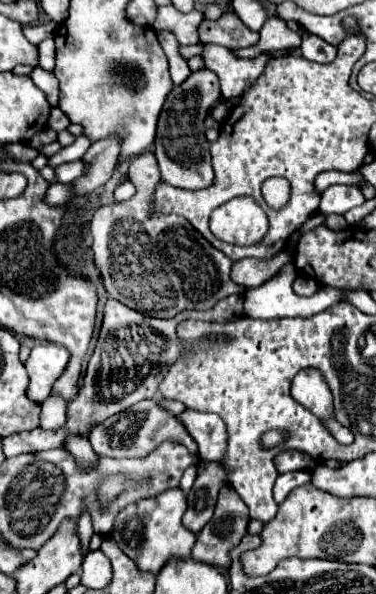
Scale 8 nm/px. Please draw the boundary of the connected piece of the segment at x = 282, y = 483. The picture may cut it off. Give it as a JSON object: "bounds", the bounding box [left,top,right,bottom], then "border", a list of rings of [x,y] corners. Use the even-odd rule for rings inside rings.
{"bounds":[273,471,311,503],"border":[[[289,471],[289,473],[283,473],[277,477],[275,481],[275,487],[273,487],[273,493],[275,493],[275,501],[281,503],[287,493],[299,485],[305,485],[311,481],[311,471]]]}

